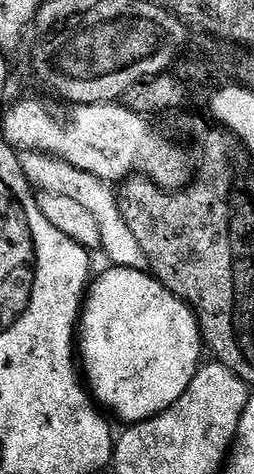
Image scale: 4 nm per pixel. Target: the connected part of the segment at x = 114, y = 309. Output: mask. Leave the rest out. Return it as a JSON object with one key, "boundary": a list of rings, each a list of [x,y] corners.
{"boundary":[[[109,267],[96,281],[97,278],[83,302],[83,316],[79,321],[79,353],[92,396],[105,406],[111,403],[111,381],[117,383],[117,379],[125,377],[125,351],[157,347],[165,337],[169,337],[169,345],[173,345],[175,335],[177,343],[191,339],[195,343],[195,339],[202,339],[202,336],[197,314],[148,272]]]}

